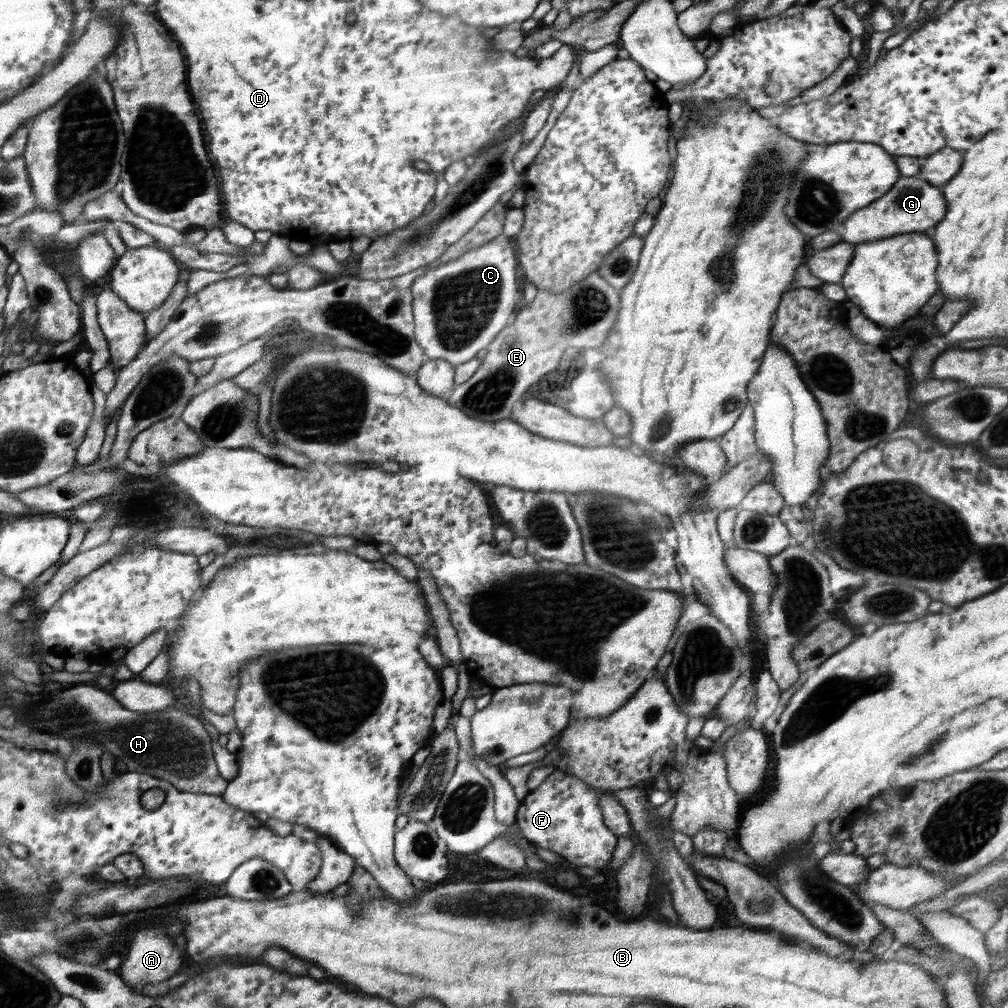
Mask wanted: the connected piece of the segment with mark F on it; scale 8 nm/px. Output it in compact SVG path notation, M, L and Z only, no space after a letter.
M556 770L518 805L515 825L522 836L537 846L556 852L576 866L592 866L604 871L617 847L617 838L604 824L597 792L582 779Z

